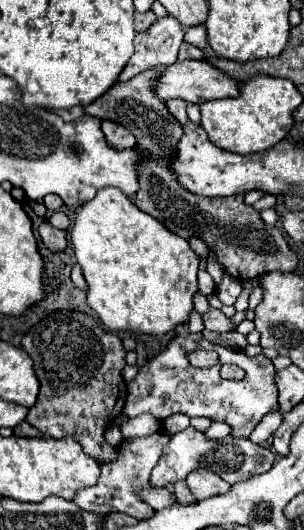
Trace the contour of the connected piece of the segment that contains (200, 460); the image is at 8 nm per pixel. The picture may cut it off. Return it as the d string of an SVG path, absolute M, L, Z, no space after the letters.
M189 426L187 430L173 434L169 446L165 448L163 458L153 468L151 484L155 488L163 488L165 484L175 484L177 480L185 478L187 474L191 474L199 468L205 468L205 470L219 474L229 484L237 484L237 482L249 480L255 474L267 472L273 466L273 462L275 462L275 454L269 448L263 448L263 446L259 446L247 438L227 436L225 440L209 440L205 436L205 432L199 432L193 426Z

